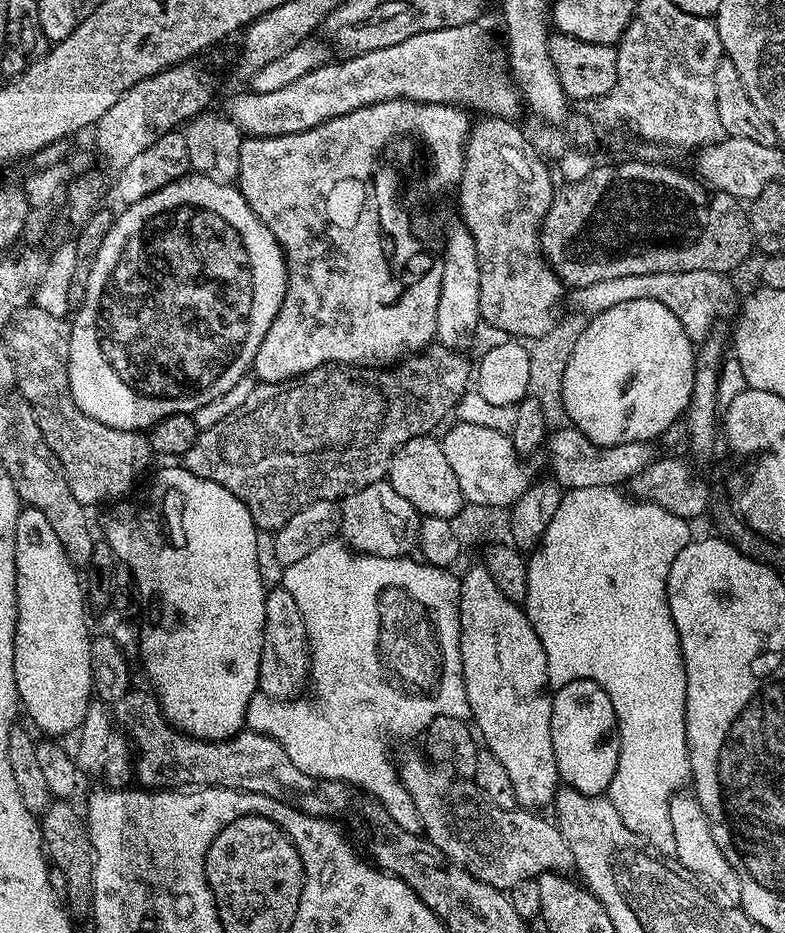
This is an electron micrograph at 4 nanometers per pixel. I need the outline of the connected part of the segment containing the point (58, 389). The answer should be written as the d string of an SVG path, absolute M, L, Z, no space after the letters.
M29 306L20 309L8 327L3 329L2 343L8 348L16 367L19 395L34 410L38 430L42 430L46 446L50 446L58 458L74 498L86 506L107 505L133 491L132 483L143 474L144 467L154 460L154 453L143 431L108 428L78 410L70 394L68 377L71 333L71 323L65 317L46 314L46 310Z

